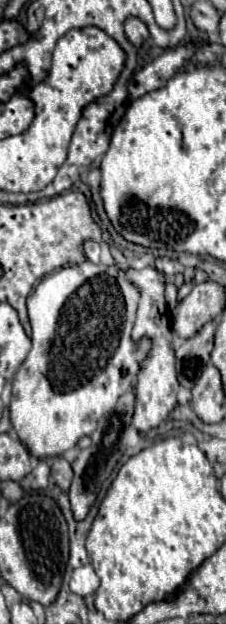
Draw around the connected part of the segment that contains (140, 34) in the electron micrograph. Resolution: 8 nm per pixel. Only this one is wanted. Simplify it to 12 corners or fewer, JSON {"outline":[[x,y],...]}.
{"outline":[[129,17],[125,35],[135,47],[149,37],[143,21]]}

